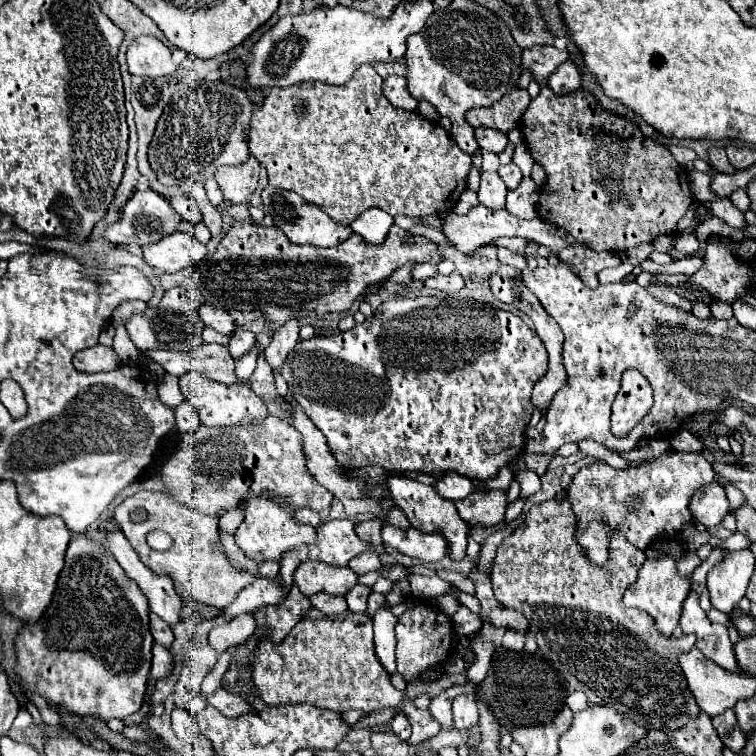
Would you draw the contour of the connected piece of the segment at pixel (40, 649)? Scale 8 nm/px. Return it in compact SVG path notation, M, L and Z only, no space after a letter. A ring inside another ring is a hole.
M83 534L71 538L53 602L45 610L45 616L41 616L37 624L29 626L31 636L27 636L27 626L19 630L15 650L17 674L21 676L25 688L41 694L53 708L61 706L71 714L95 716L107 722L111 718L123 720L139 710L151 668L153 636L149 632L147 598L137 584L125 576L125 570L117 564L115 556L105 550L107 548L101 542L95 542ZM107 584L111 584L121 596L111 596L111 592L105 596L103 586Z

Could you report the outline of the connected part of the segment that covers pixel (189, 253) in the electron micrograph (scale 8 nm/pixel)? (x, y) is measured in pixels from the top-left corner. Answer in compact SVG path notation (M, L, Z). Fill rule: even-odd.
M173 232L169 236L163 236L159 242L143 246L141 250L143 260L151 268L163 272L179 272L207 256L205 244L201 244L189 232Z

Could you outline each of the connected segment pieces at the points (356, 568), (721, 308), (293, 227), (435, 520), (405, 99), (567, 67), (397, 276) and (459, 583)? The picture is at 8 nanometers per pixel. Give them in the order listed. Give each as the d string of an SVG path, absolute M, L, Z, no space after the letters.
M371 550L361 552L359 556L355 556L355 558L349 560L349 568L351 568L353 572L357 572L359 576L363 576L363 574L367 574L367 572L371 572L371 570L377 570L379 566L381 566L381 562L379 562L377 554L371 552Z
M715 300L711 302L711 314L715 316L715 318L721 318L721 320L729 320L731 316L733 316L733 308L731 308L731 304L717 304Z
M267 184L263 190L263 208L265 208L265 212L269 212L273 216L275 226L279 226L287 234L287 238L295 244L311 244L311 246L329 248L329 246L341 244L343 240L347 240L353 234L353 230L349 226L337 224L321 208L317 208L315 204L309 204L307 200L297 196L297 192L275 190L275 188L271 188L271 184Z
M393 476L387 482L391 496L395 498L395 504L403 510L403 514L407 516L407 520L411 522L413 528L421 530L421 532L433 532L433 534L441 534L447 540L447 552L451 560L463 560L465 556L465 548L467 548L467 522L463 522L457 514L455 502L441 498L433 486L421 484L417 480L411 478L403 478L403 476Z
M389 76L389 78L385 78L383 94L397 108L417 110L417 100L413 96L409 96L409 90L405 88L405 78L403 76Z
M567 60L547 78L547 86L559 96L575 92L581 88L581 72L573 62Z
M413 264L399 268L399 272L393 272L393 276L389 278L389 282L397 282L397 284L409 284L413 278Z
M443 571L438 573L438 575L447 581L454 582L455 586L459 588L459 590L468 594L475 594L475 586L466 574L456 572L453 574L450 571Z

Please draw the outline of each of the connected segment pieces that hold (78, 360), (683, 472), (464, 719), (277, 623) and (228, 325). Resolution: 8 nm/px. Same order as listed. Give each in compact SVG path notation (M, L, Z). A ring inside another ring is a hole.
M91 346L73 356L73 366L79 372L109 372L119 366L119 358L109 346Z
M671 452L671 454L663 454L657 460L649 462L649 464L633 464L627 470L615 470L605 462L595 462L591 466L581 468L567 492L569 492L569 502L573 502L573 512L577 516L577 544L581 546L581 550L585 552L585 558L591 564L605 564L605 560L609 560L609 536L611 532L623 532L625 538L641 548L647 550L657 538L663 536L675 536L677 532L683 530L685 524L689 524L693 520L693 514L689 512L689 500L693 496L693 492L697 492L701 486L713 482L713 466L699 454L691 454L691 452Z
M477 692L459 694L453 700L453 722L455 722L455 728L469 728L479 722Z
M293 584L289 596L281 604L257 608L255 620L257 620L257 624L271 626L269 638L273 642L281 642L289 634L289 630L299 620L305 618L305 612L309 608L311 608L311 602L307 600L307 596L301 596L301 592L297 592L297 584Z
M201 304L199 316L201 316L201 320L205 322L205 326L211 326L211 328L217 330L219 334L231 336L233 330L235 330L235 322L233 322L231 314L225 312L225 310L221 310L221 308L215 308L215 306L211 306L211 304Z

